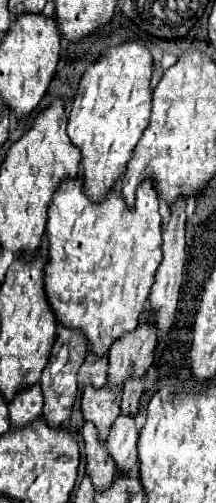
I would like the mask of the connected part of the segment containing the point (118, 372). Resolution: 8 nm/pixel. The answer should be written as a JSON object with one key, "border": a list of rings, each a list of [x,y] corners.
{"border":[[[145,313],[137,325],[135,331],[131,333],[125,333],[121,339],[117,339],[117,343],[109,349],[109,369],[107,369],[107,385],[111,387],[123,387],[125,379],[129,377],[145,377],[147,369],[151,367],[153,363],[153,351],[155,351],[155,345],[157,345],[157,339],[155,339],[155,327],[145,323],[145,317],[149,313]]]}

